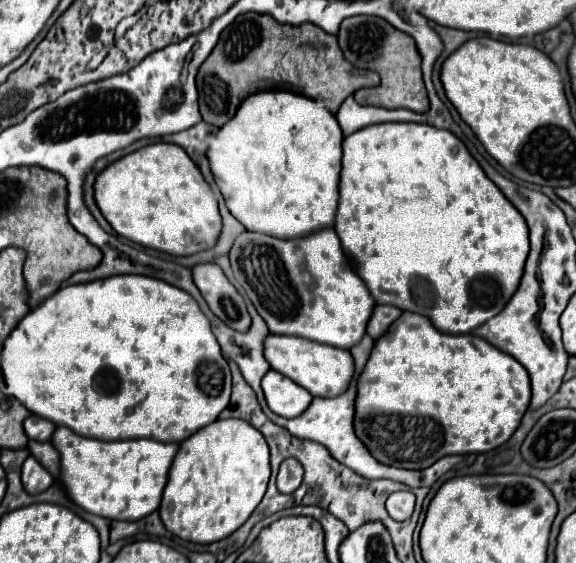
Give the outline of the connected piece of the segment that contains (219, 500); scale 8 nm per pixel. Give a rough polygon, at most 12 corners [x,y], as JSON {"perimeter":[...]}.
{"perimeter":[[242,419],[180,443],[160,517],[214,543],[266,493],[270,451]]}

